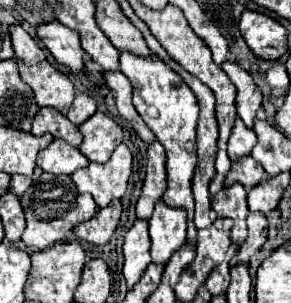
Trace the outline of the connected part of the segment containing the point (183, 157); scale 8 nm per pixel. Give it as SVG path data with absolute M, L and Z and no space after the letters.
M123 51L119 57L119 71L133 85L133 105L137 113L167 151L167 189L163 193L163 201L171 207L183 207L187 211L187 217L191 217L191 177L195 171L195 121L199 117L195 95L185 85L185 81L153 53L135 55Z

